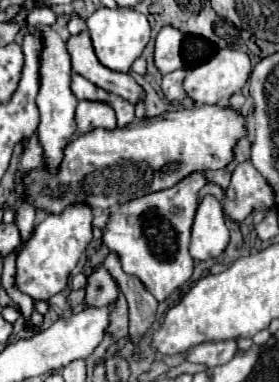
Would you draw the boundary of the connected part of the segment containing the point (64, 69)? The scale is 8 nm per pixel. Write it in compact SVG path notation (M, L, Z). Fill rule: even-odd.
M41 26L43 38L47 38L47 46L43 46L43 86L37 94L37 108L41 112L41 122L37 128L37 138L43 148L43 168L49 174L55 174L59 170L59 164L63 160L63 150L67 144L73 142L75 130L75 106L77 98L71 92L71 56L67 52L65 42L57 36L57 32L51 26Z

